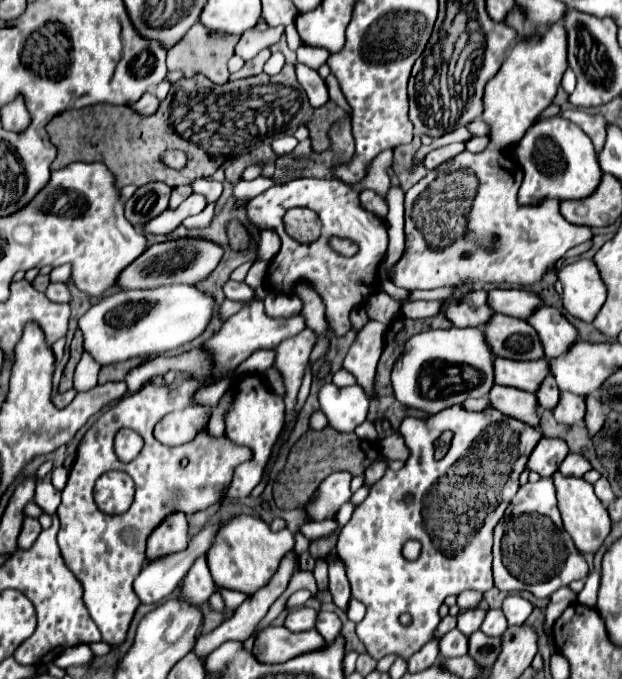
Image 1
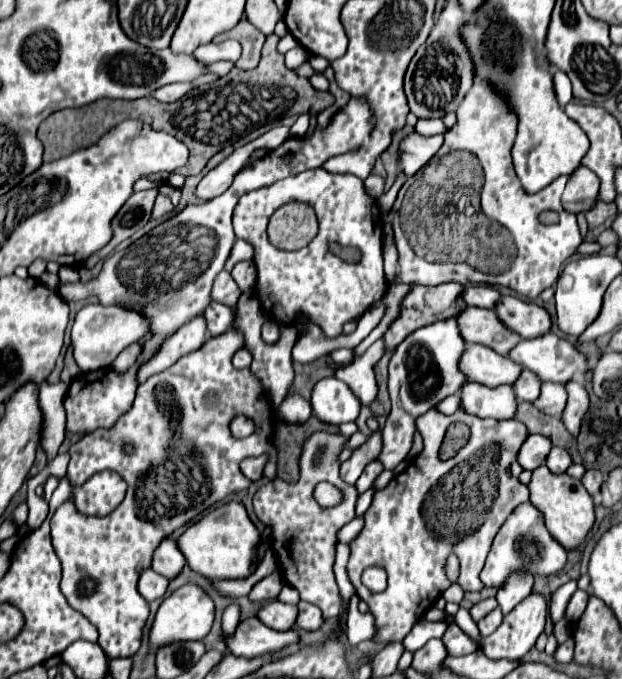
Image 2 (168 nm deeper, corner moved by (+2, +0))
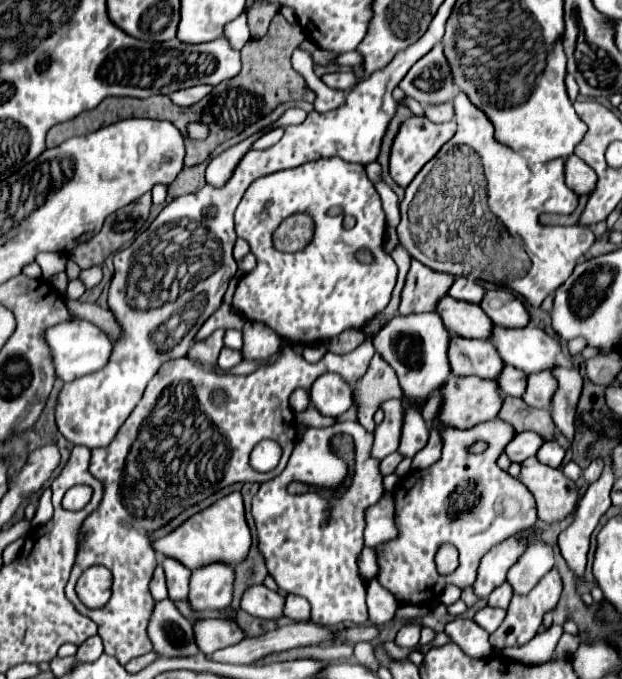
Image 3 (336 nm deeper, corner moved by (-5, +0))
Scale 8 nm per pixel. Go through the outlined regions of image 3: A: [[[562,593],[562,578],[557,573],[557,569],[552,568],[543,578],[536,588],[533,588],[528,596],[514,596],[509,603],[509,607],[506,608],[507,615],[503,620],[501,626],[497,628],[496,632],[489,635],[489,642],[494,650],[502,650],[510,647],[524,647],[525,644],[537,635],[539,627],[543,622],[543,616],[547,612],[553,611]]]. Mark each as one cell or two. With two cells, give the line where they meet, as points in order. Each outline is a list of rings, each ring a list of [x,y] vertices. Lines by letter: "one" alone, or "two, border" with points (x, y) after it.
A: one

